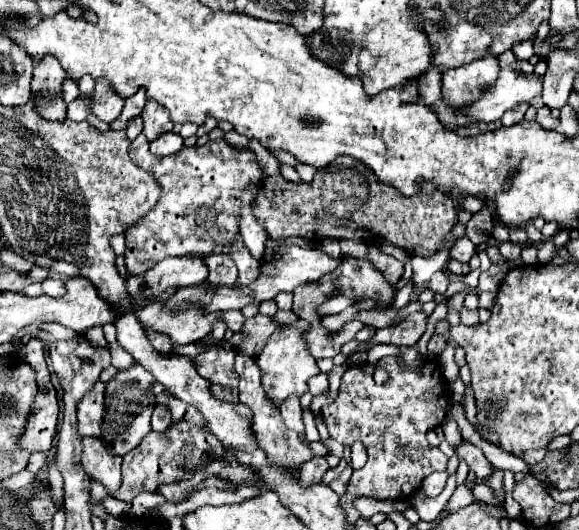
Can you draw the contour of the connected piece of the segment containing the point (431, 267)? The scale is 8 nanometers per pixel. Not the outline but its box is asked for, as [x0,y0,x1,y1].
[412,249,449,293]

